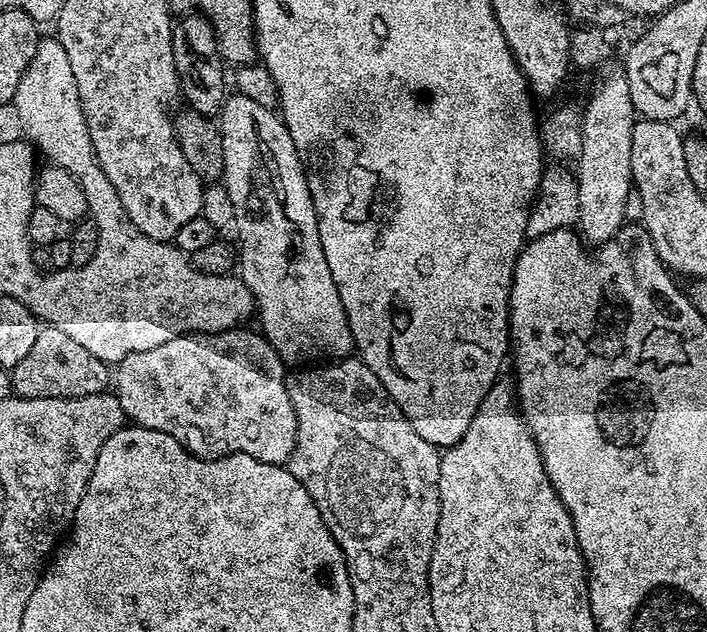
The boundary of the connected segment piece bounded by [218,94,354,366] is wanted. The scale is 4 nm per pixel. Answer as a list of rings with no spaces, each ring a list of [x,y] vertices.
[[[239,94],[225,99],[218,113],[218,123],[224,155],[222,183],[230,194],[230,202],[234,202],[234,232],[240,235],[238,278],[250,290],[258,316],[260,312],[259,331],[288,366],[300,366],[305,362],[335,362],[351,357],[354,352],[352,331],[342,298],[338,298],[338,286],[334,286],[330,266],[326,266],[326,254],[322,254],[308,175],[294,146],[294,138],[290,138],[290,130],[275,111]]]

